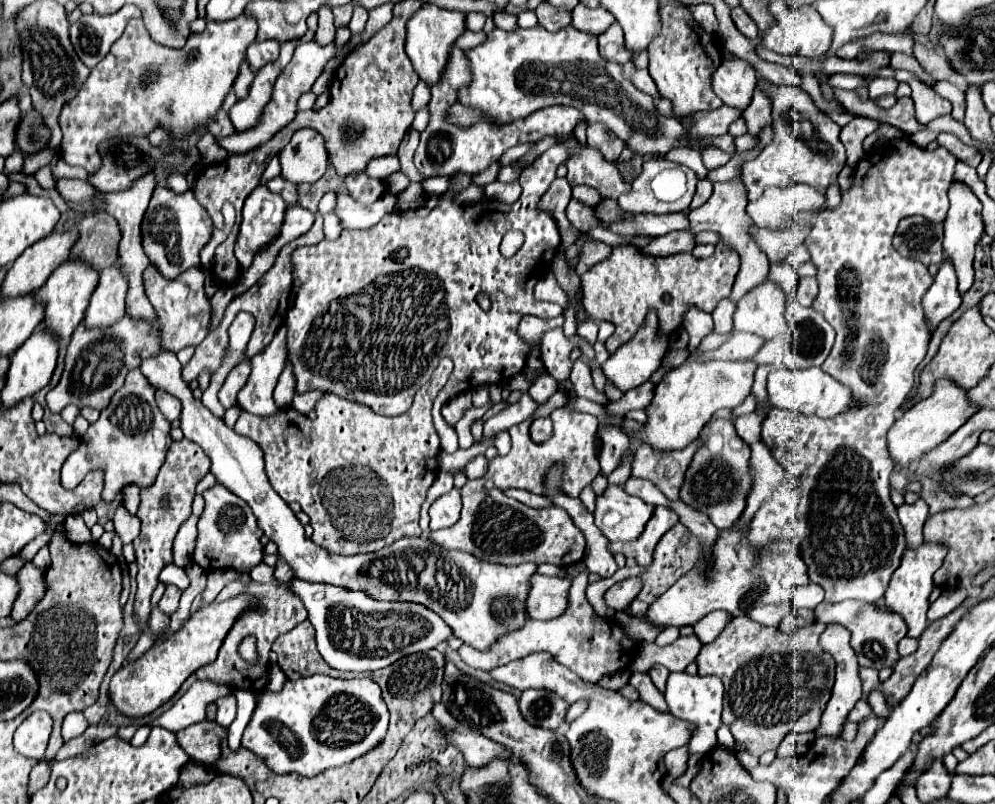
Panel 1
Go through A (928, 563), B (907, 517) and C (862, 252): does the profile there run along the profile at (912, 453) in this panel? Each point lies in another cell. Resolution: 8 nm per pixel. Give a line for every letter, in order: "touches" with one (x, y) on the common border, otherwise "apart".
A: apart
B: apart
C: touches (887, 441)

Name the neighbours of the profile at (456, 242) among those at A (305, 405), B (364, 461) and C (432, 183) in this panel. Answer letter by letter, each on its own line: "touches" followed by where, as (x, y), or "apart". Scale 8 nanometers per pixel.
A: touches (311, 390)
B: touches (411, 401)
C: touches (449, 189)

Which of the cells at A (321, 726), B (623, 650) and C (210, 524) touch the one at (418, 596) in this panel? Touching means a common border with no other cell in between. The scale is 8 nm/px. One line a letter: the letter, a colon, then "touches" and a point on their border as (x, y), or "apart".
A: apart
B: touches (496, 640)
C: touches (246, 503)

